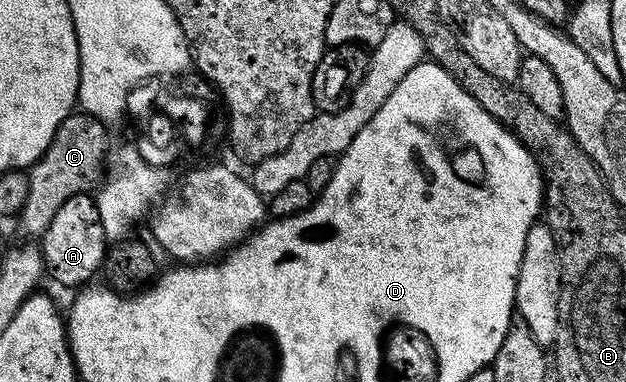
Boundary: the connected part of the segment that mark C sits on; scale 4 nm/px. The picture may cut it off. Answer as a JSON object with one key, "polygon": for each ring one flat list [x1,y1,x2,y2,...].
{"polygon":[[71,113,58,126,56,137,52,137,48,149,28,171,28,201,24,201,24,209,16,216,16,223,22,226,23,233,28,235,26,237,41,237,48,225,52,225,56,209,60,209,68,197,93,192,103,182,106,131,107,124,85,113]]}

